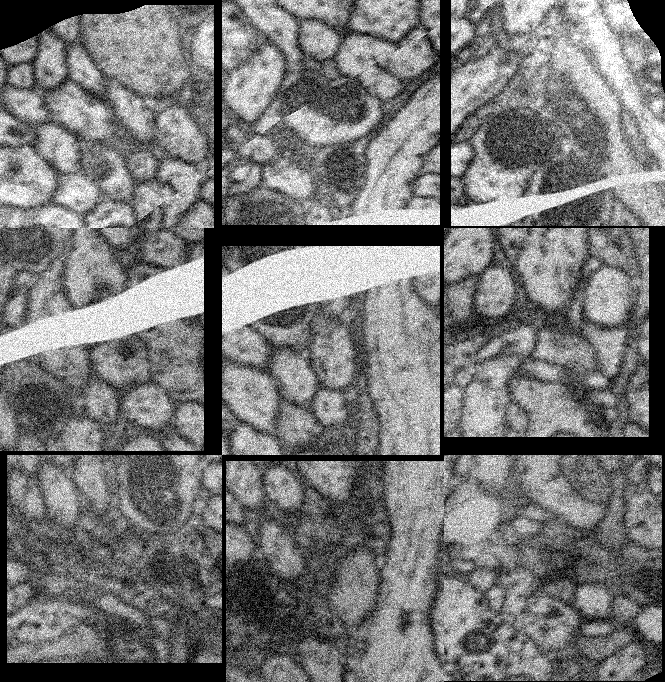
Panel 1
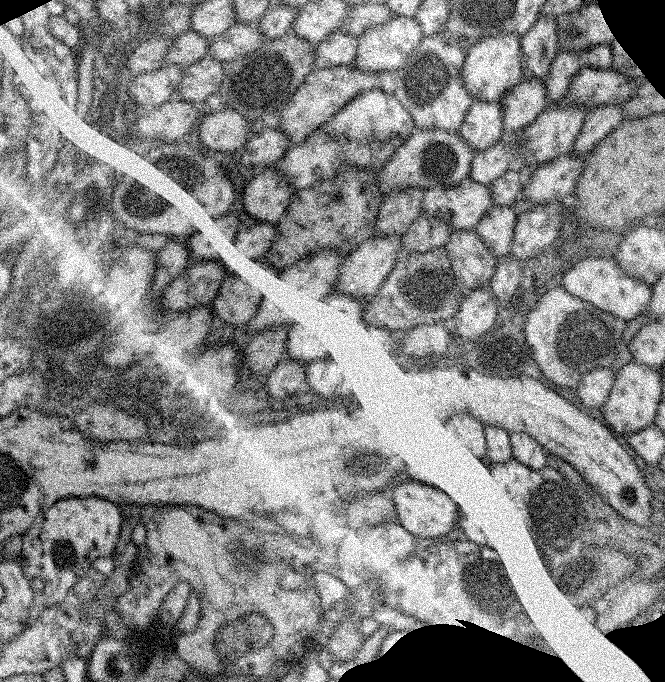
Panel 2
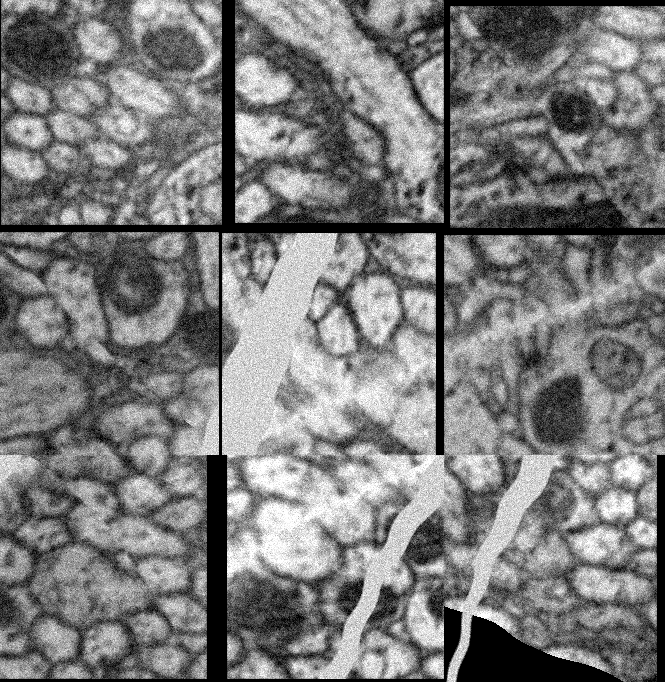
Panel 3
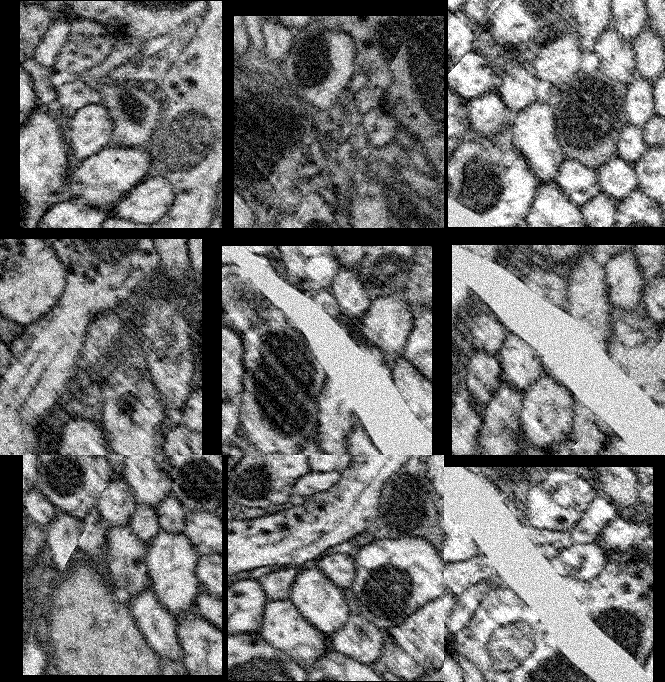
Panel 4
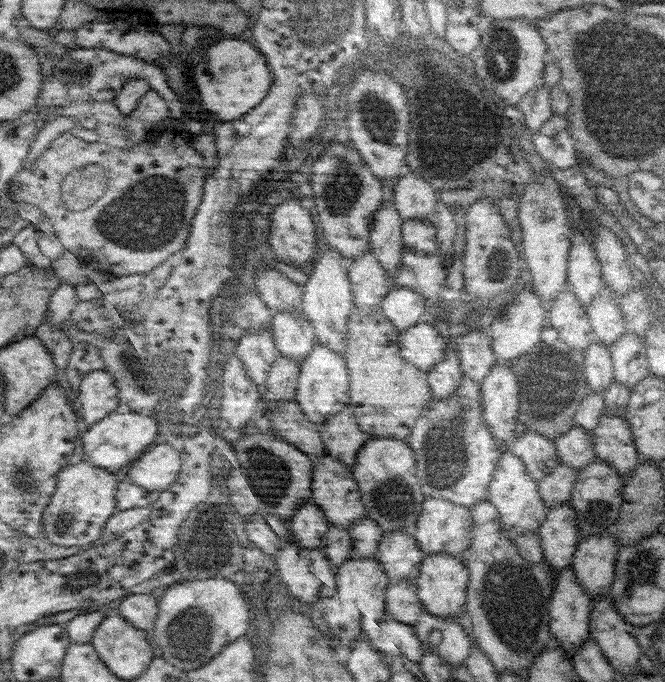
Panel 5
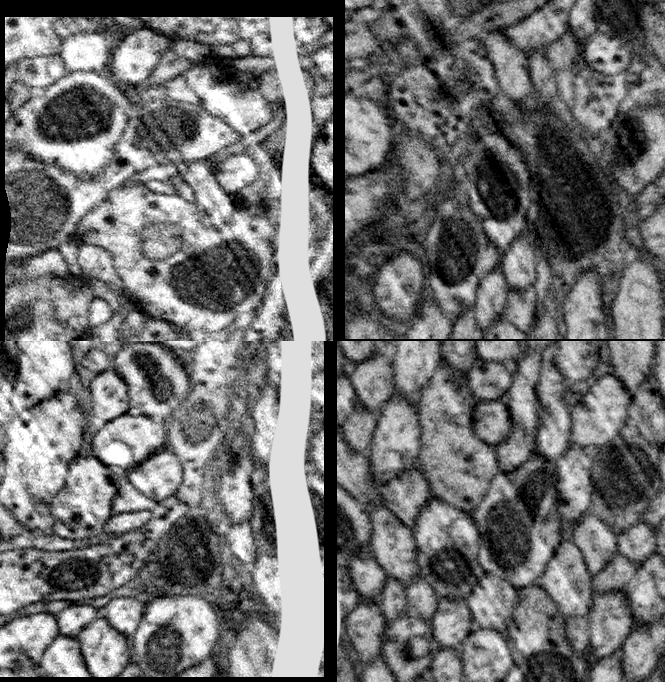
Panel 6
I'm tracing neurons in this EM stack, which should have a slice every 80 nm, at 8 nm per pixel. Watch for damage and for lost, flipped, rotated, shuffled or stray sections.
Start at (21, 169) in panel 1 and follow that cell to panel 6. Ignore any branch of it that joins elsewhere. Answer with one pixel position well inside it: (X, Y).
(487, 656)

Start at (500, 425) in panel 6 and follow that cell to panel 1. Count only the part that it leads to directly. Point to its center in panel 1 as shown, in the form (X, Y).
(146, 405)

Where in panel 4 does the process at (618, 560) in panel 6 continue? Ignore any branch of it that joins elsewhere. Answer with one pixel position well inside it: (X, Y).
(600, 212)

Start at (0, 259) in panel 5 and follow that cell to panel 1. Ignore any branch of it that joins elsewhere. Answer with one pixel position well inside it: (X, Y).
(608, 349)

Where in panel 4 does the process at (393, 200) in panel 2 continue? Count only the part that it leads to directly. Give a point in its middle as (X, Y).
(587, 443)

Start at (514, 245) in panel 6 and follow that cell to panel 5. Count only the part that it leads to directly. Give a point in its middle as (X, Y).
(415, 197)

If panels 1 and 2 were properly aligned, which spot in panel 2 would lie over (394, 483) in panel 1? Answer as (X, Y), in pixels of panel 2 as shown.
(222, 446)

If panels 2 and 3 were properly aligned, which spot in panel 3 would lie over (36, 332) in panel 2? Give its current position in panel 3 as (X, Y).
(548, 36)

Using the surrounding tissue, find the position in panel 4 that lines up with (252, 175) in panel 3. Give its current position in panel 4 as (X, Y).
(179, 434)

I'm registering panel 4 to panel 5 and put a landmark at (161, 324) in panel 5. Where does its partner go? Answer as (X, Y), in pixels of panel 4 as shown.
(184, 87)

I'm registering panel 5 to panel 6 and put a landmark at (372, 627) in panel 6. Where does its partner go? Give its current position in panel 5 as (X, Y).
(320, 562)

